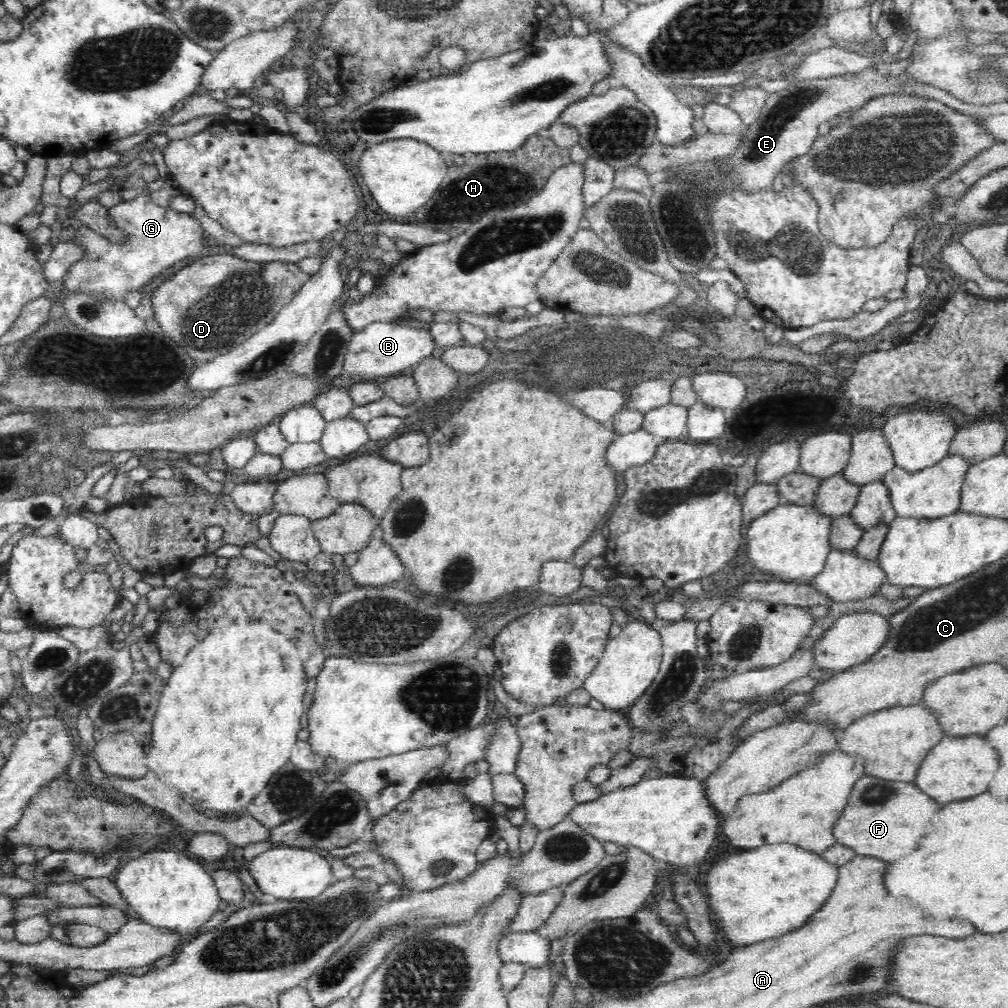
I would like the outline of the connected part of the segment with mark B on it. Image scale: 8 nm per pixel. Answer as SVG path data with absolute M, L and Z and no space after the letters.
M372 322L366 328L362 328L360 332L352 335L348 350L344 355L341 374L344 377L366 376L366 378L372 378L373 380L379 376L396 376L406 370L406 368L416 368L424 358L431 356L435 347L433 336L425 329L414 329L398 323Z

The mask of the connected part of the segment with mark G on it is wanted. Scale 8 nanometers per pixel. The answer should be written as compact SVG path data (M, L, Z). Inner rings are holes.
M140 193L133 200L118 202L109 208L109 214L111 223L124 231L128 239L124 243L112 243L86 224L81 225L72 241L83 246L84 256L74 261L63 276L63 284L72 294L88 292L106 295L108 299L125 300L126 294L140 292L144 284L148 284L166 268L185 257L199 257L204 250L204 238L207 235L200 221L190 213L158 205L150 199L149 194Z

